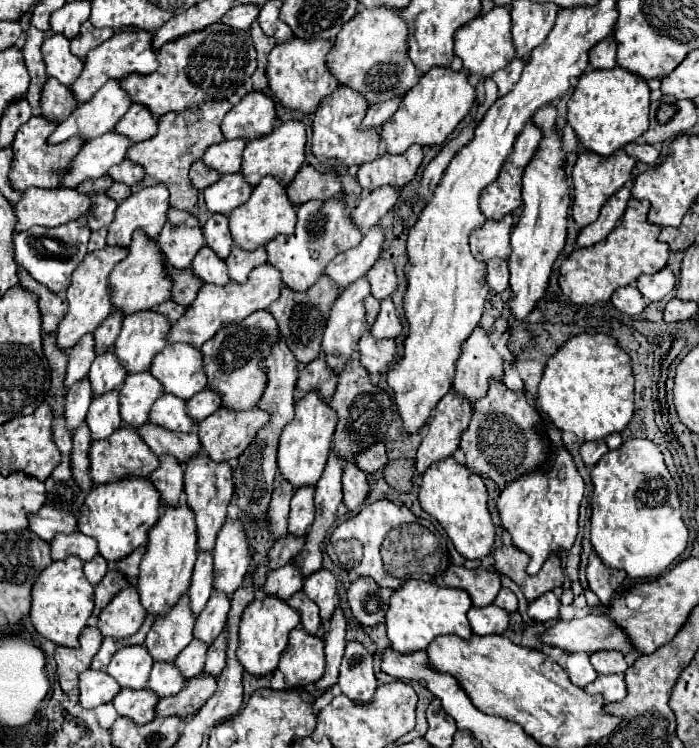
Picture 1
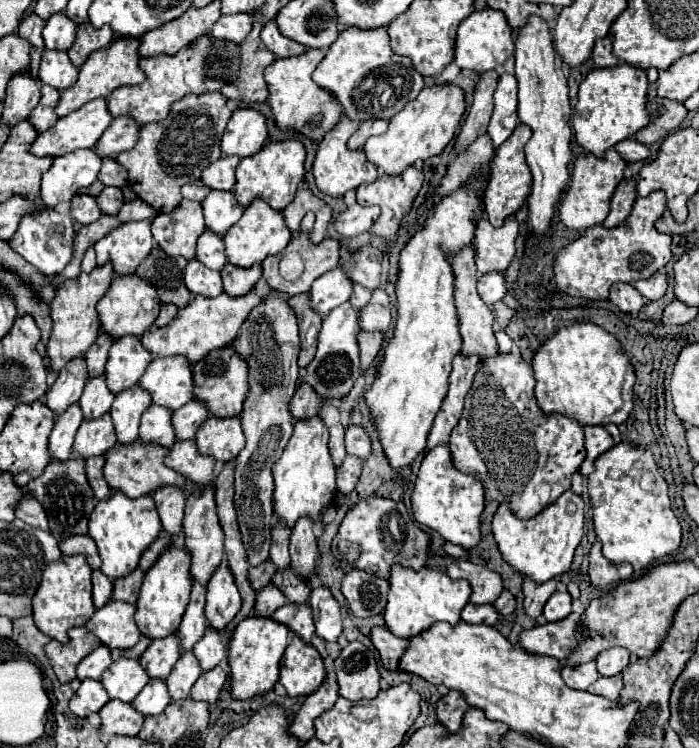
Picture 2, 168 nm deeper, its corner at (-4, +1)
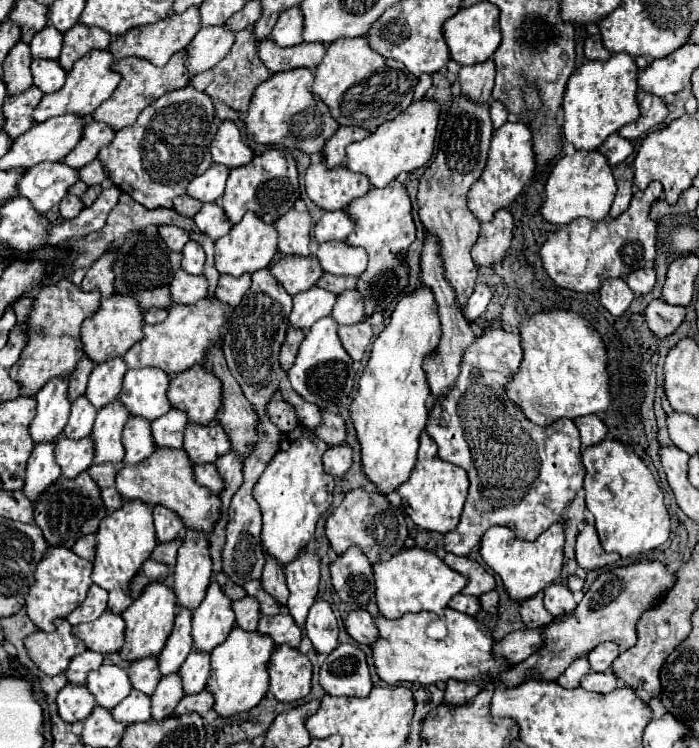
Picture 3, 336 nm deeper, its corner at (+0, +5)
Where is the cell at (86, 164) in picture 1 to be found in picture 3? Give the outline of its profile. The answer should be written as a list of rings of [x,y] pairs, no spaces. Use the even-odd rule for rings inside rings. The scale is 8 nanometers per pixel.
[[[46,161],[34,165],[34,169],[28,169],[24,177],[18,183],[20,195],[32,201],[32,205],[38,209],[38,213],[48,213],[52,207],[56,207],[68,189],[80,179],[78,169],[68,167],[62,161]]]

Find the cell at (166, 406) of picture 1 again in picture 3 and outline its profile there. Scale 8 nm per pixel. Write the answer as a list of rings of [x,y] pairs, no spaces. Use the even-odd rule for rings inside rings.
[[[130,417],[124,431],[122,431],[122,443],[126,447],[124,463],[140,463],[146,457],[150,457],[156,449],[150,421],[146,417]]]

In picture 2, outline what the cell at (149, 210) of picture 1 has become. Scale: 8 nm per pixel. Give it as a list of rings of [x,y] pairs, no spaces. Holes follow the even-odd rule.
[[[150,221],[122,223],[118,229],[108,233],[94,245],[96,265],[112,263],[116,275],[130,275],[144,261],[154,245],[150,233]]]

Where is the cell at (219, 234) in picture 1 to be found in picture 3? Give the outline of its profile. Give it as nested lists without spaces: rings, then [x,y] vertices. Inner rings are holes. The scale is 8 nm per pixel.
[[[188,241],[182,249],[182,269],[186,269],[188,273],[192,275],[200,275],[202,269],[204,269],[204,263],[206,263],[206,253],[204,253],[204,247],[196,241]]]

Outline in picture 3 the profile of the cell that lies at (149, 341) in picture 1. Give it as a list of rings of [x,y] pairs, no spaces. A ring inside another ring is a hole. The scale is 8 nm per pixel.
[[[112,357],[108,361],[104,361],[102,365],[96,365],[90,381],[88,381],[88,389],[86,389],[86,397],[94,403],[96,409],[102,409],[104,405],[108,405],[110,401],[114,401],[120,395],[122,389],[122,379],[128,371],[128,365],[124,361],[124,357]]]

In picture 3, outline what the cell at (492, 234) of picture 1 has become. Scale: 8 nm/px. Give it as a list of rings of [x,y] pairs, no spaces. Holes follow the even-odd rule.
[[[500,209],[492,221],[482,223],[478,241],[472,247],[472,259],[478,267],[496,265],[506,257],[506,251],[512,243],[514,219],[510,211]]]

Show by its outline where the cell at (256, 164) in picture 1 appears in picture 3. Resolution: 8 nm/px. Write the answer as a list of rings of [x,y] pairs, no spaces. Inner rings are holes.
[[[268,149],[262,155],[256,155],[248,165],[230,171],[220,205],[224,207],[226,217],[232,223],[238,223],[246,211],[254,211],[266,223],[274,223],[294,205],[298,197],[300,197],[300,185],[298,185],[298,169],[294,157],[288,155],[284,149]]]

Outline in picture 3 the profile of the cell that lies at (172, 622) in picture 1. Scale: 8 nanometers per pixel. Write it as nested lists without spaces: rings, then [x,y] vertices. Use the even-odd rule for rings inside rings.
[[[144,657],[144,659],[136,659],[130,667],[128,667],[128,675],[132,681],[132,687],[152,695],[158,681],[162,679],[160,671],[158,671],[158,659],[156,657]]]

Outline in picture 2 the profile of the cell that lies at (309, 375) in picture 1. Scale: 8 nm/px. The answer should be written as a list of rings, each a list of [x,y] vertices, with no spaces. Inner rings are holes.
[[[302,383],[302,387],[296,389],[294,397],[290,399],[290,415],[294,417],[294,421],[300,419],[310,419],[314,415],[318,415],[318,409],[322,407],[324,399],[318,399],[314,395],[314,389],[306,383]]]

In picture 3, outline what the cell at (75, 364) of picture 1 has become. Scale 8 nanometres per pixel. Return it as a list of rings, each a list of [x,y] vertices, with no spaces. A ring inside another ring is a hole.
[[[54,377],[36,393],[38,409],[36,417],[30,423],[30,433],[34,443],[56,439],[70,415],[70,397],[68,397],[68,379]]]

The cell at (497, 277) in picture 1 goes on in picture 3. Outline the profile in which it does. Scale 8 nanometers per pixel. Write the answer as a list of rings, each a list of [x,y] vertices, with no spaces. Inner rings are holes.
[[[476,285],[472,297],[466,301],[464,311],[466,311],[466,319],[474,321],[478,315],[482,315],[488,307],[488,303],[492,301],[492,289],[488,285]]]

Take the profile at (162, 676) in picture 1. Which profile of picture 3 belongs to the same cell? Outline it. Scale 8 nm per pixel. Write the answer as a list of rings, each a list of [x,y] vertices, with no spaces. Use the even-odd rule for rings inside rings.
[[[132,689],[132,693],[112,709],[114,717],[122,723],[138,723],[150,719],[150,697]]]

